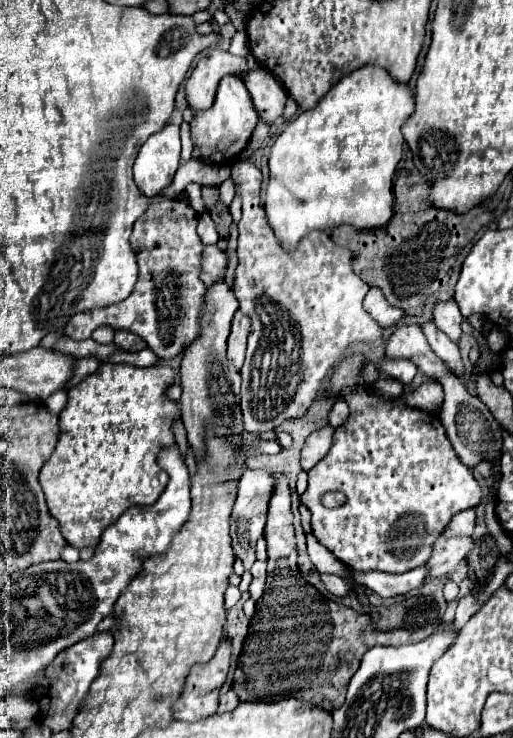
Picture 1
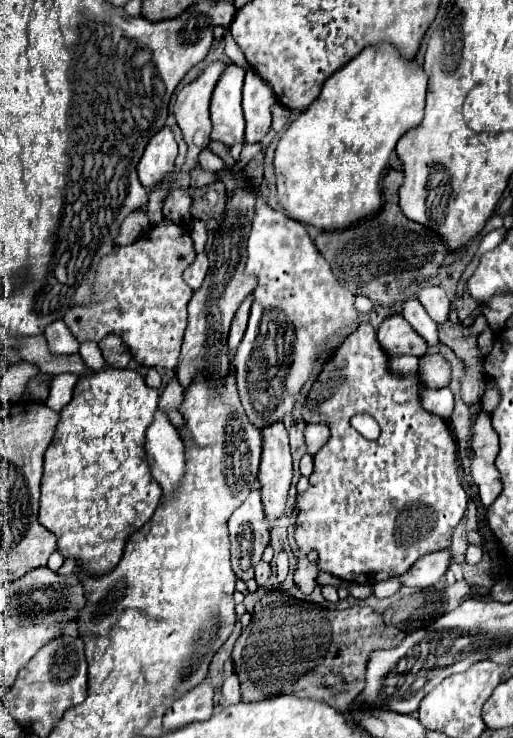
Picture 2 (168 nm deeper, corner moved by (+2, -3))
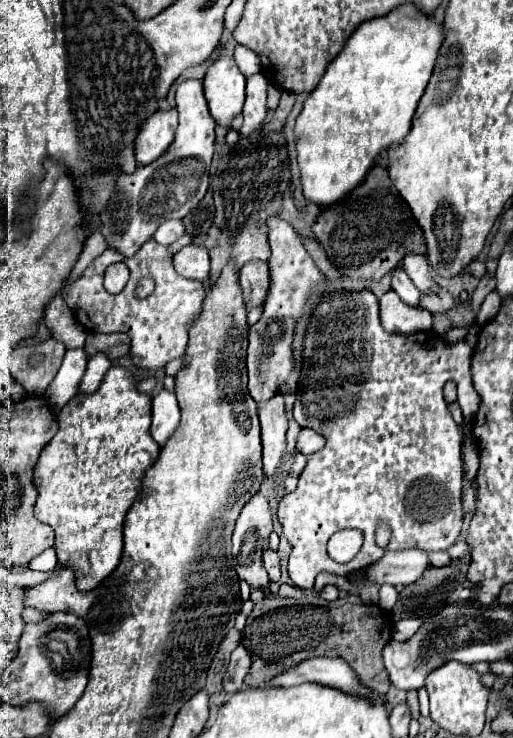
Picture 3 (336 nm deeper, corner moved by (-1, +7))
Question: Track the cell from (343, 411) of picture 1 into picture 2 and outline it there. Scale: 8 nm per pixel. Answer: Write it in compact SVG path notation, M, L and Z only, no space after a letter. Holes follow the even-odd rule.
M308 424L304 430L304 442L306 442L306 452L314 456L328 440L330 430L326 424Z

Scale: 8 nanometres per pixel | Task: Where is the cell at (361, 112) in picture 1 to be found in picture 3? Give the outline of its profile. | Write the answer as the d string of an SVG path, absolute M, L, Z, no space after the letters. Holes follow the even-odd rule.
M415 6L395 8L395 12L387 14L387 18L373 18L355 30L339 58L327 66L321 82L305 100L295 122L297 162L305 200L321 208L337 204L343 196L355 190L359 182L363 182L367 170L373 166L381 150L405 140L405 136L411 132L411 120L417 104L431 78L441 40L441 26L435 24L433 18L419 14Z

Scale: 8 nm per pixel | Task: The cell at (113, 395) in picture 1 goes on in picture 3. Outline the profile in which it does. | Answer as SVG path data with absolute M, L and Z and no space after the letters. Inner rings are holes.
M111 366L97 392L77 392L59 410L57 422L59 430L43 448L35 466L35 486L39 490L35 518L55 530L55 552L59 564L73 568L79 590L87 592L117 568L123 550L123 518L141 494L147 468L151 468L159 458L159 446L155 446L155 440L149 436L151 396L137 390L131 370Z

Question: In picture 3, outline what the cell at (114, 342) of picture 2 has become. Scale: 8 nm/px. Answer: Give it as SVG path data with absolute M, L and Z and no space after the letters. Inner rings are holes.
M89 334L85 352L91 356L95 352L105 352L111 360L125 356L131 348L131 340L127 334Z

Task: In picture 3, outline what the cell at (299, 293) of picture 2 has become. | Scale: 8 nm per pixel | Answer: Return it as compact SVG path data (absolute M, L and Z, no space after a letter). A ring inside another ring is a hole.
M269 216L267 228L269 228L269 244L271 244L271 258L269 258L271 286L265 298L261 318L249 328L249 350L247 350L249 394L257 404L271 400L279 392L281 380L287 380L287 376L293 372L295 326L299 318L307 312L311 290L325 280L325 274L315 266L315 262L303 248L293 228L281 216Z

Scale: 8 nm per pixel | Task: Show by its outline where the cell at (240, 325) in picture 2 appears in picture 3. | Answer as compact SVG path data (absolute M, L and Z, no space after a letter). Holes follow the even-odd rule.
M249 262L239 272L239 286L247 306L247 324L255 324L263 312L263 298L267 294L267 264Z

